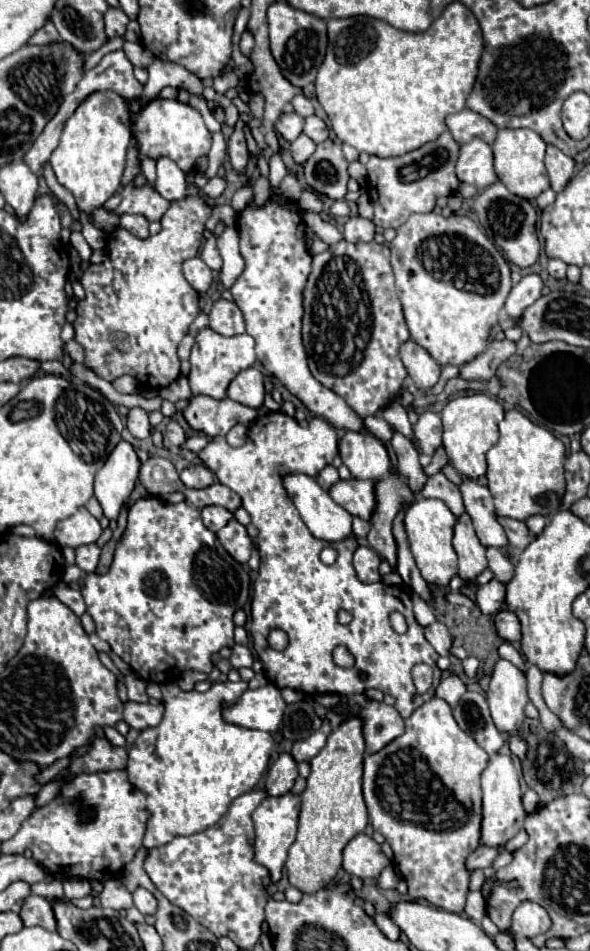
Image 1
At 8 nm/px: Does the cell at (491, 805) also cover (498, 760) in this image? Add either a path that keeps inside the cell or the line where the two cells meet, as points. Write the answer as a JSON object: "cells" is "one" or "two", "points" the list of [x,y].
{"cells":"one","points":[[500,791]]}

